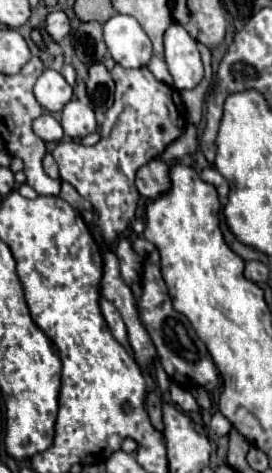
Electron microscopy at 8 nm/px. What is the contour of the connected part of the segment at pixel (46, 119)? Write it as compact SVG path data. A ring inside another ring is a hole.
M42 113L36 121L34 121L34 133L42 139L42 141L62 141L64 133L62 127L58 123L58 119L52 113Z

